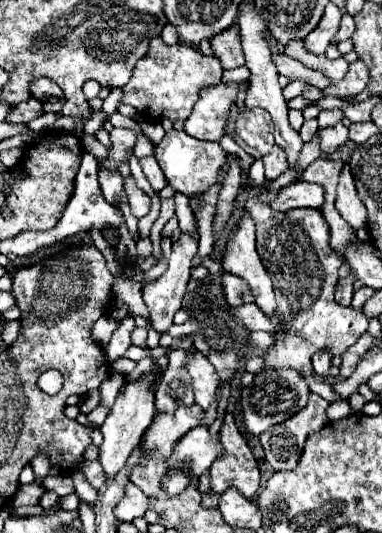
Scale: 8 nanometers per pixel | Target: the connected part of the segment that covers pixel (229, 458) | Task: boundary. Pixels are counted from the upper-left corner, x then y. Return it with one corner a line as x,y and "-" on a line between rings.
226,412
224,424
220,428
220,442
224,454
210,466
210,484
216,494
228,488
238,488
246,498
254,498
260,488
258,462
234,424
234,416

